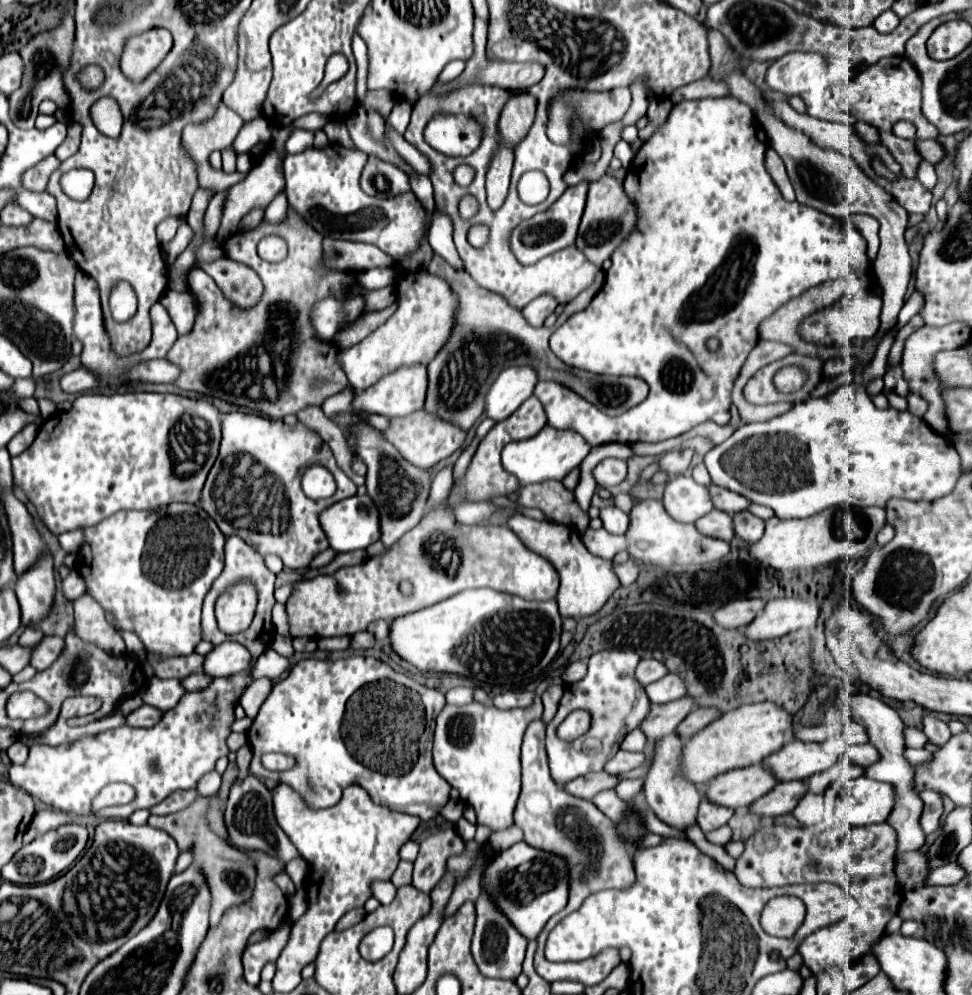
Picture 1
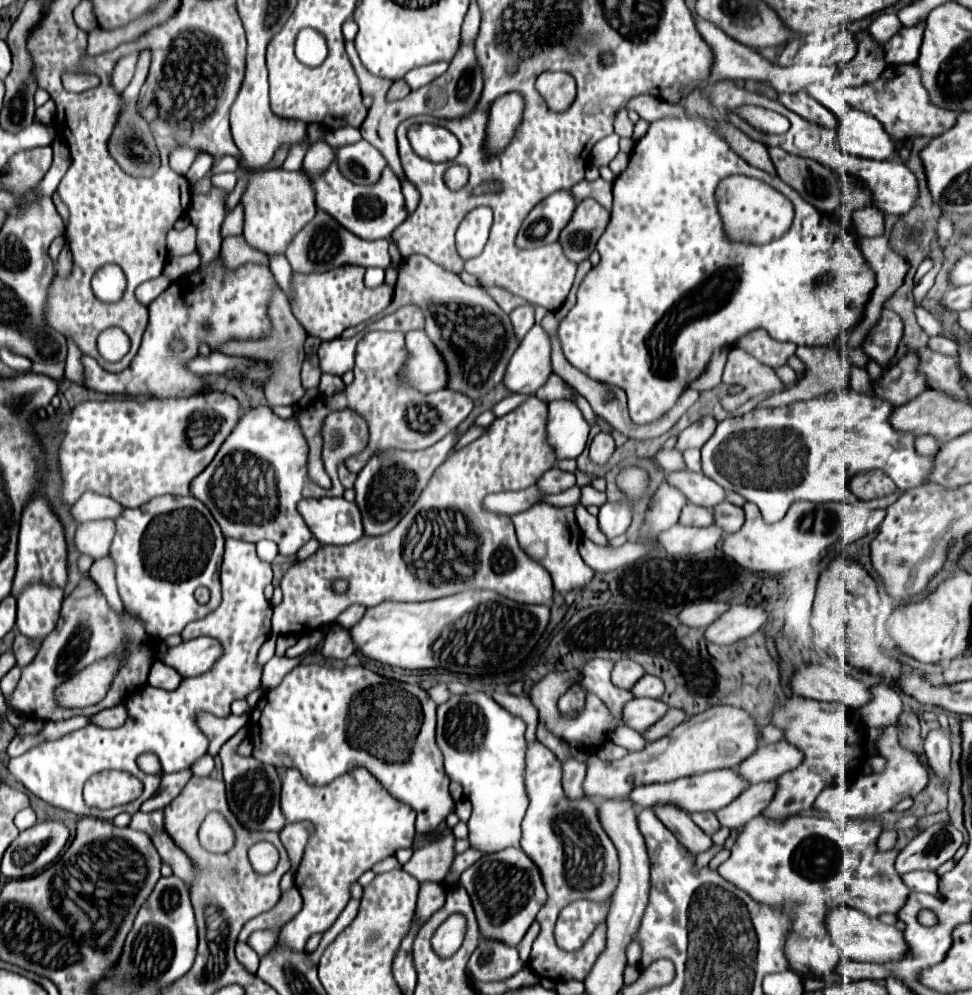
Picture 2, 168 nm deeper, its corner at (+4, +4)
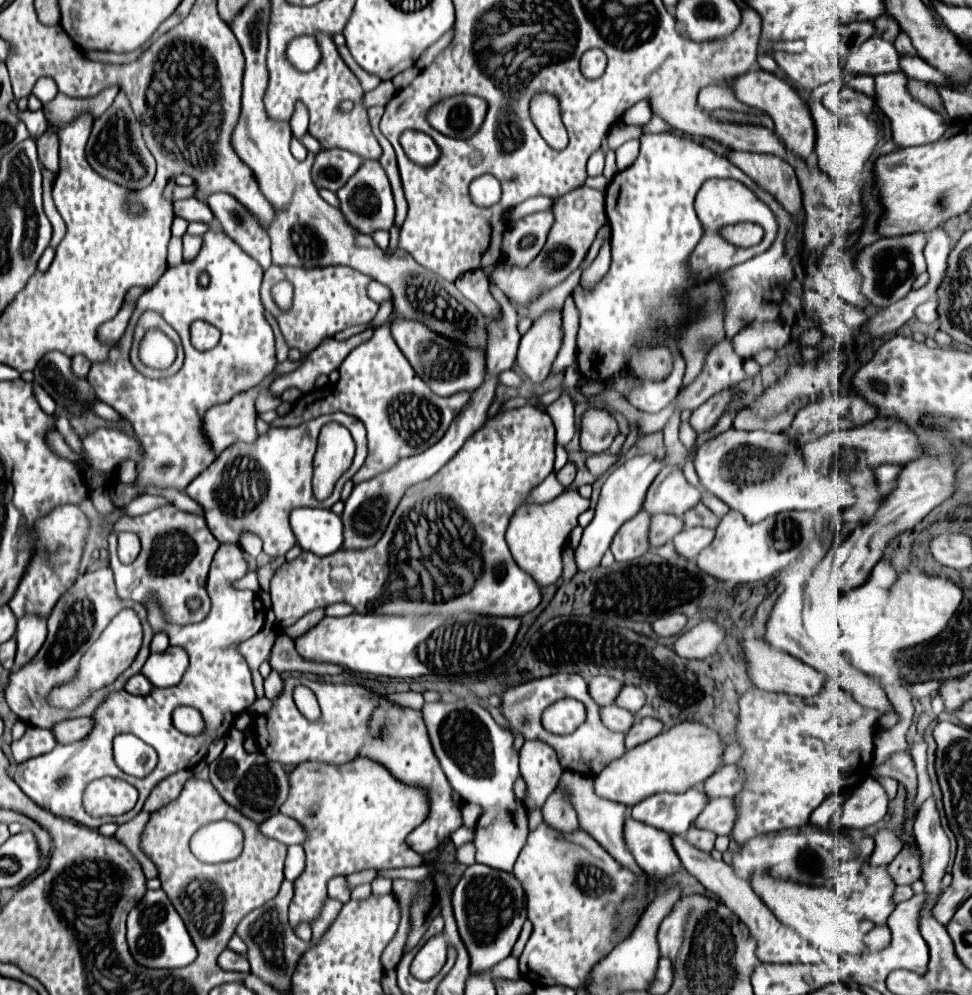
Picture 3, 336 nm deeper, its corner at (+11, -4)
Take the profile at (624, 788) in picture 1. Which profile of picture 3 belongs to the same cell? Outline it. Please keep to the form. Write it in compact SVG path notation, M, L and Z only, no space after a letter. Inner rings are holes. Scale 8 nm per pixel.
M691 788L683 794L661 792L633 806L631 816L643 824L661 828L667 834L683 836L701 814L705 804L707 796L697 788Z

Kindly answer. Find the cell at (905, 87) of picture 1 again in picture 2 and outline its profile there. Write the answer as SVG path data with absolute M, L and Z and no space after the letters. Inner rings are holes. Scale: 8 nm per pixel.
M916 64L886 66L886 70L876 82L856 86L856 88L846 88L844 98L852 108L876 116L876 120L884 124L884 130L890 134L892 140L900 140L900 136L942 134L956 124L956 112L942 110L930 104L928 92L920 82L920 72Z

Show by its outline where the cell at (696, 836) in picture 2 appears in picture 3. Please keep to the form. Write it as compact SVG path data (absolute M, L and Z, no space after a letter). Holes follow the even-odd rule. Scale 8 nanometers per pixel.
M671 836L673 838L673 846L677 856L681 858L681 864L687 868L689 874L693 874L707 890L715 892L719 896L719 900L729 906L729 910L749 928L749 934L753 936L753 940L757 940L757 958L761 962L779 962L779 964L793 964L793 962L803 962L803 964L815 964L821 960L819 952L807 942L803 940L795 930L783 926L775 914L761 902L761 898L753 892L753 888L749 886L747 880L741 880L739 876L735 876L733 868L729 864L725 864L723 860L717 862L711 858L711 854L697 850L695 846L687 844L683 836Z

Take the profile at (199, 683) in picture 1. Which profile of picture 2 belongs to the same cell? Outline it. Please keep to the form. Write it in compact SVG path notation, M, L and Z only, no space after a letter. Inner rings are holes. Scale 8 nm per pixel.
M154 662L150 676L148 676L148 684L156 686L156 688L164 688L164 690L174 690L176 686L180 686L184 678L180 676L180 672L176 672L172 666L166 666L164 662Z

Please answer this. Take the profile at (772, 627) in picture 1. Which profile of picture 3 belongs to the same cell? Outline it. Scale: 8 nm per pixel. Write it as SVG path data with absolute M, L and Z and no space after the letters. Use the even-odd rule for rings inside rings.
M705 620L699 622L695 628L687 630L685 634L681 634L673 644L673 652L687 660L699 660L711 656L721 642L723 642L721 626L717 622Z

